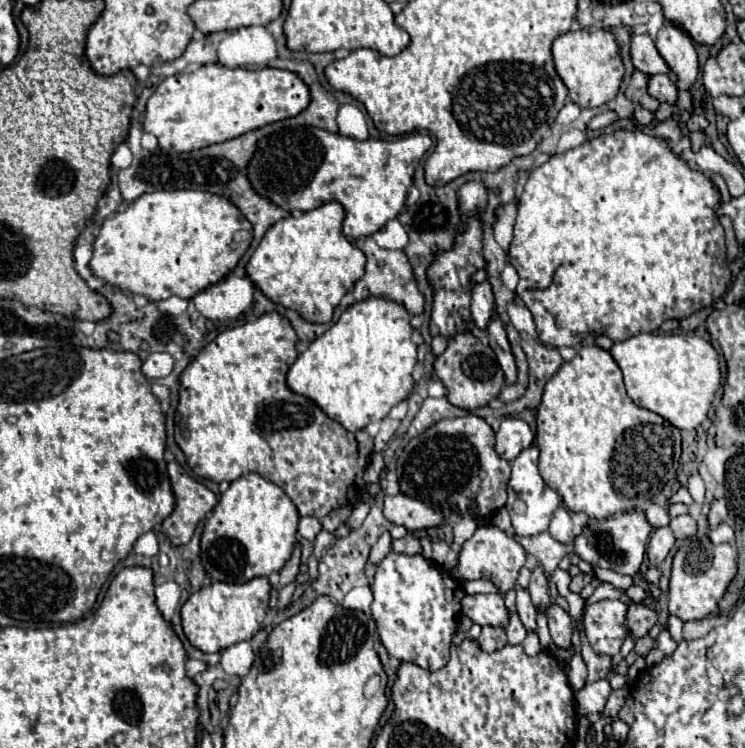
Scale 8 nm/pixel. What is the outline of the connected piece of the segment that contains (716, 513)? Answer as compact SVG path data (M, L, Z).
M715 496L715 500L711 502L711 510L709 510L709 526L717 526L721 520L727 518L727 504L725 504L725 498L721 496Z

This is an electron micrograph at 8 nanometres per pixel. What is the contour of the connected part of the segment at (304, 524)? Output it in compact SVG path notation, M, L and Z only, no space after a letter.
M305 516L299 520L299 528L297 528L297 534L301 538L307 538L311 542L315 542L315 534L321 530L321 522L317 518L311 518L311 516Z

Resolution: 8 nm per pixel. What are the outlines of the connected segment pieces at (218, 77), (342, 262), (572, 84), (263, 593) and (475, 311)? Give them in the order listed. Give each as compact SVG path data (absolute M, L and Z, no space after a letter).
M205 64L193 72L181 72L165 78L147 100L143 130L153 134L159 148L169 152L191 152L211 144L237 138L265 124L297 116L309 104L309 88L287 70L261 68L225 68Z
M327 202L315 210L303 212L299 216L287 216L281 222L273 224L267 234L263 236L261 244L253 252L251 260L247 262L247 276L249 280L273 302L295 310L307 322L327 324L331 322L333 310L339 300L353 288L353 284L365 272L365 254L353 246L341 234L341 222L345 218L345 210L339 202Z
M591 28L591 30L561 34L553 42L551 54L553 54L555 70L561 76L569 92L569 100L573 104L579 104L581 108L599 108L617 96L621 78L625 74L625 66L623 66L615 36L609 30Z
M253 578L247 584L213 582L211 586L193 592L181 606L181 626L187 640L201 652L221 652L241 640L251 640L269 610L271 584L267 578Z
M481 282L473 286L473 298L471 298L471 316L473 322L477 324L477 328L487 328L489 318L495 310L495 302L493 302L493 290L489 286L489 282Z

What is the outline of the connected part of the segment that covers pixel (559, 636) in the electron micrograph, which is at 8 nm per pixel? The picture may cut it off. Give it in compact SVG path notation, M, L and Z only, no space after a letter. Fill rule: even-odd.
M553 602L547 608L543 608L543 612L547 614L549 632L551 632L551 638L553 638L555 646L567 648L571 644L571 632L573 632L569 614L561 606L557 606Z

